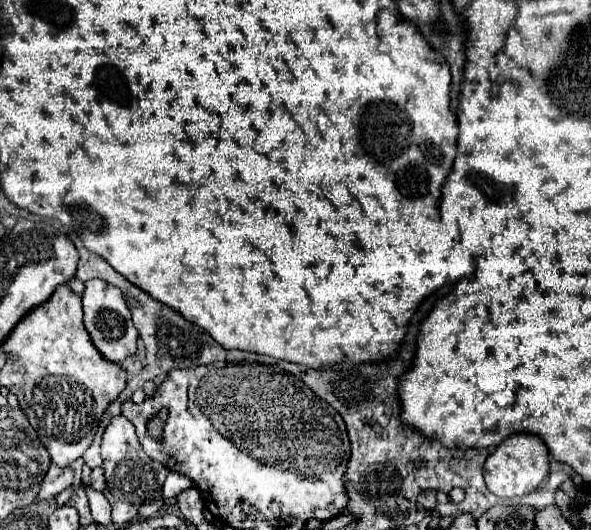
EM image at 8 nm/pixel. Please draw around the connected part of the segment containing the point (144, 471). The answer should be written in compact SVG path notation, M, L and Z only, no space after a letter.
M124 416L112 418L110 426L106 428L104 440L102 440L102 458L104 458L104 472L106 472L106 488L116 498L136 506L162 498L162 484L170 470L166 470L166 466L162 466L160 462L154 462L142 450L134 426Z

